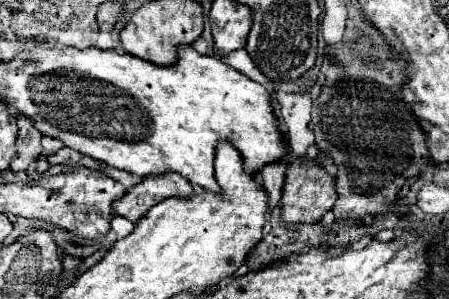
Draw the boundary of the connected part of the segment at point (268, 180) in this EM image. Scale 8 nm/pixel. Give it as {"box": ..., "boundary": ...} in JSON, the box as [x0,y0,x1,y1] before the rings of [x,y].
{"box":[261,158,289,208],"boundary":[[[285,158],[285,162],[277,160],[271,164],[265,164],[261,170],[263,176],[263,188],[269,194],[269,206],[275,208],[281,202],[281,194],[283,194],[283,184],[285,184],[285,172],[289,168],[289,160]]]}

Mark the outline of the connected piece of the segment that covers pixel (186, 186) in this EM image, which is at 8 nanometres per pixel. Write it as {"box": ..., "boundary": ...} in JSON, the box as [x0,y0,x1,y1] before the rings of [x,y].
{"box":[113,172,193,222],"boundary":[[[177,172],[145,176],[121,200],[113,202],[113,210],[115,214],[129,218],[131,222],[137,222],[151,206],[163,202],[165,198],[191,196],[191,194],[193,194],[193,188],[189,180]]]}

